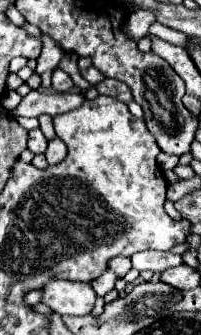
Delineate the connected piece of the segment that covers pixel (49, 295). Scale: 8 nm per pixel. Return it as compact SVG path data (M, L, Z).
M51 280L43 288L45 296L43 302L57 314L73 314L83 316L89 314L97 294L93 292L91 284L85 282L69 282L69 280Z

